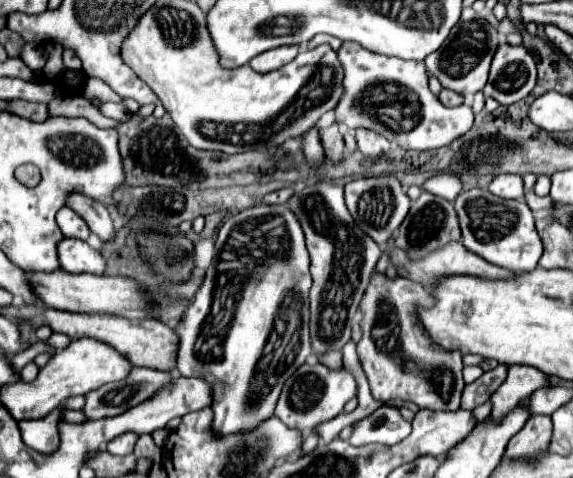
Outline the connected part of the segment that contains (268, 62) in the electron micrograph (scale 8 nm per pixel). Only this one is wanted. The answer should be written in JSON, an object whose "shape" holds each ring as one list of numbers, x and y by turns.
{"shape":[[290,45,290,47,280,47,280,49,272,49,272,51,266,51,258,57,254,57,250,61,250,67,258,73,268,73,268,71,276,71,280,69,282,65,290,63,294,57,298,55,298,47,296,45]]}

